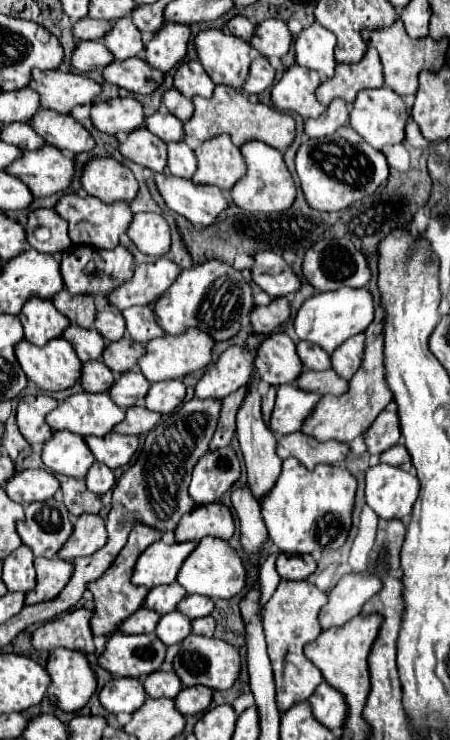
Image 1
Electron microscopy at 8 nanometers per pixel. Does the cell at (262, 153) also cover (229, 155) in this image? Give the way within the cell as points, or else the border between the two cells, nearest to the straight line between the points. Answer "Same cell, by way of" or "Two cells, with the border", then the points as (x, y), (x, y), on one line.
Two cells, with the border (227, 193), (244, 176), (247, 170), (239, 147)

